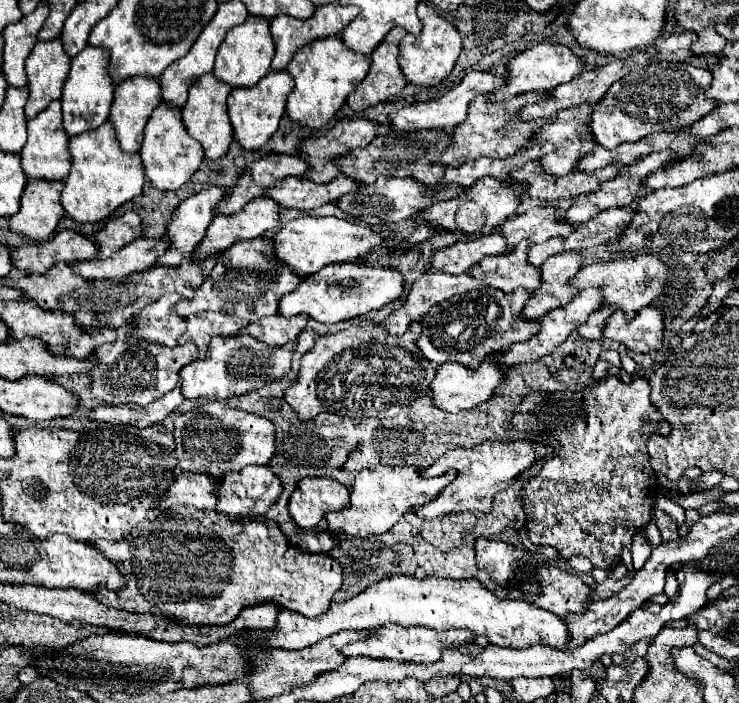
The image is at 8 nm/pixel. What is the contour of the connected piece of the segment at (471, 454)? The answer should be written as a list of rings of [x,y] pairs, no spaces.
[[[484,440],[474,448],[454,448],[448,450],[440,460],[436,460],[430,468],[424,470],[424,476],[440,476],[450,468],[458,470],[454,482],[450,482],[430,504],[416,506],[414,512],[420,518],[436,518],[448,512],[464,512],[464,510],[480,510],[490,512],[492,498],[510,486],[510,482],[528,470],[538,458],[550,456],[552,446],[540,442],[526,442],[526,440]]]

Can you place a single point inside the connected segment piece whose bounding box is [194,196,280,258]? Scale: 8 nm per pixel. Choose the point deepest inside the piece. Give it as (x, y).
(261, 215)

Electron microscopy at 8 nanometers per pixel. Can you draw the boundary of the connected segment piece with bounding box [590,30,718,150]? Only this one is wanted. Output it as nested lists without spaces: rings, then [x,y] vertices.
[[[674,32],[662,38],[662,50],[668,50],[668,58],[662,56],[658,64],[650,64],[646,70],[630,72],[622,80],[614,82],[608,94],[594,106],[590,130],[594,140],[612,150],[624,142],[636,142],[648,134],[678,132],[680,128],[692,126],[696,120],[710,114],[718,102],[706,98],[706,90],[712,84],[712,74],[700,66],[700,56],[692,54],[690,46],[696,40],[696,32]]]

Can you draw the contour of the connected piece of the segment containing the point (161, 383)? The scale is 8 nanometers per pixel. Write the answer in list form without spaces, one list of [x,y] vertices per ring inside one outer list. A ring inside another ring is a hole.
[[[116,340],[110,344],[102,344],[94,352],[98,366],[88,372],[92,378],[92,394],[106,404],[138,404],[146,406],[178,384],[178,372],[186,364],[198,358],[198,350],[194,342],[180,344],[176,348],[144,342],[144,340]]]

